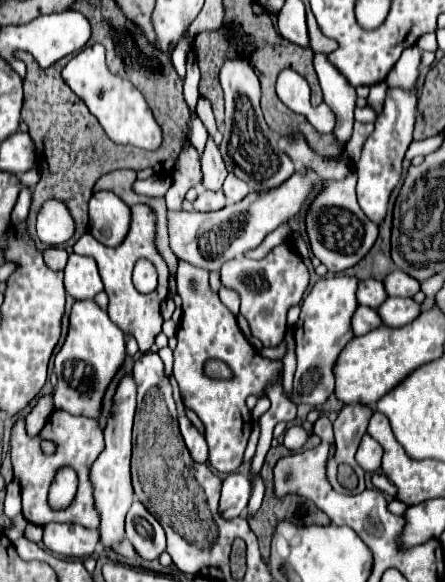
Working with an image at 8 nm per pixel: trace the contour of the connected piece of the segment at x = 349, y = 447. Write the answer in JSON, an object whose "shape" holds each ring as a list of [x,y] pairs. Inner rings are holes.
{"shape":[[[356,404],[356,406],[344,406],[334,422],[336,452],[334,458],[327,463],[327,478],[337,492],[359,494],[364,490],[364,470],[356,464],[354,454],[358,450],[362,436],[366,434],[366,426],[368,426],[370,416],[372,416],[372,410],[368,406]],[[340,464],[352,466],[354,472],[358,474],[360,484],[356,490],[348,491],[339,484],[337,469]]]}

